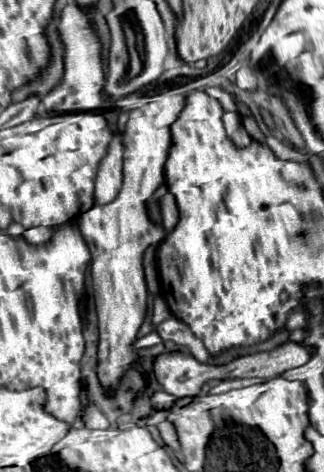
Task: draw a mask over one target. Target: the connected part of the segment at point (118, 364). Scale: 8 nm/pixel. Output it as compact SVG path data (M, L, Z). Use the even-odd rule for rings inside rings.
M160 95L160 101L148 103L140 109L130 111L130 119L126 123L126 133L124 133L124 183L118 193L118 197L108 203L108 205L94 205L90 211L78 217L80 231L88 243L92 261L92 283L94 283L94 301L96 301L96 313L98 313L98 329L100 329L100 341L98 341L98 381L100 385L108 391L108 397L112 397L110 391L120 387L120 381L124 373L136 365L136 353L134 353L134 343L140 325L144 323L146 317L146 299L148 299L148 287L144 279L144 269L142 269L142 255L146 247L154 241L162 241L166 231L154 223L150 223L148 213L146 213L146 199L164 183L164 163L168 157L170 149L170 125L178 119L180 111L184 107L184 97L182 95Z

